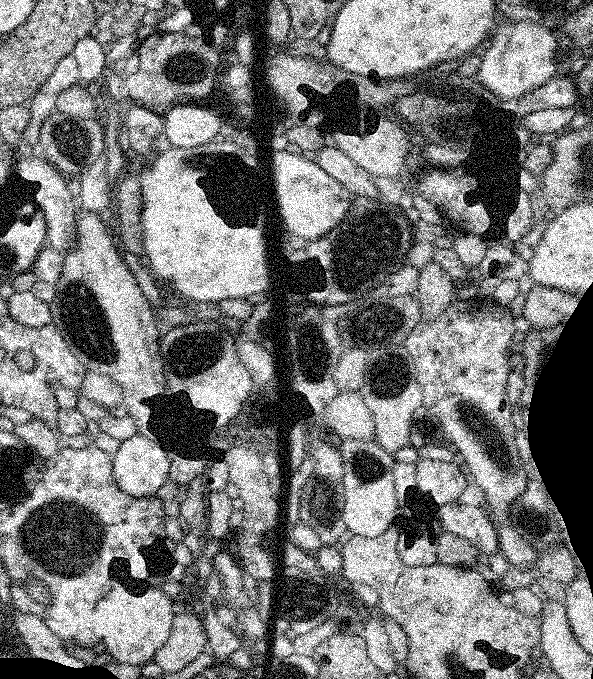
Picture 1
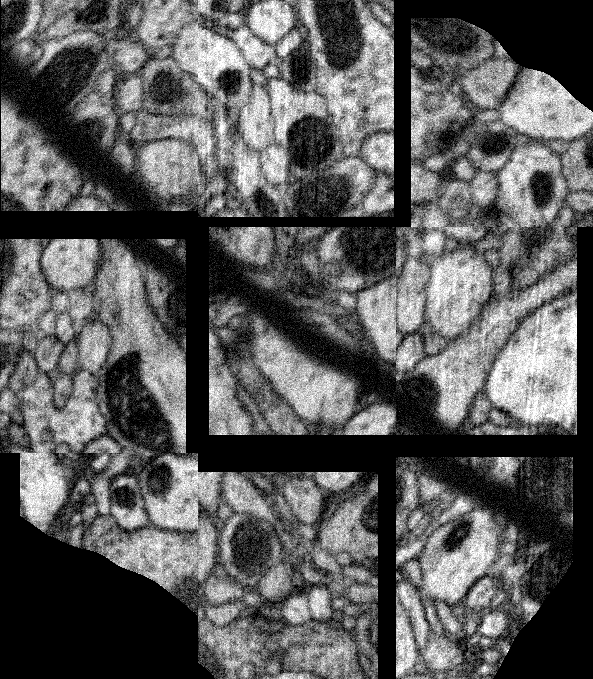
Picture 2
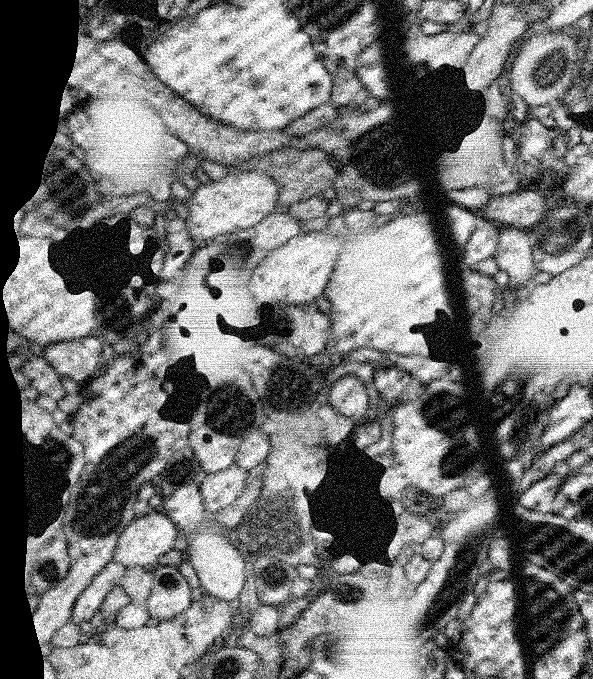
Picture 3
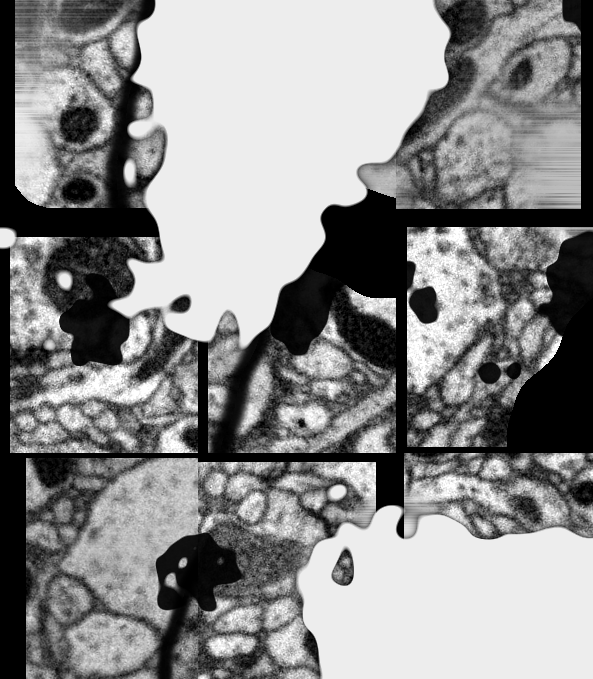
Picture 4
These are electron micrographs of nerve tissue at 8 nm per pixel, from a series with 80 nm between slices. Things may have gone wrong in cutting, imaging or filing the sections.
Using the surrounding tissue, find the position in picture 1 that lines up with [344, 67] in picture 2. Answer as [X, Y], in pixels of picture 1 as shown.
[459, 400]

